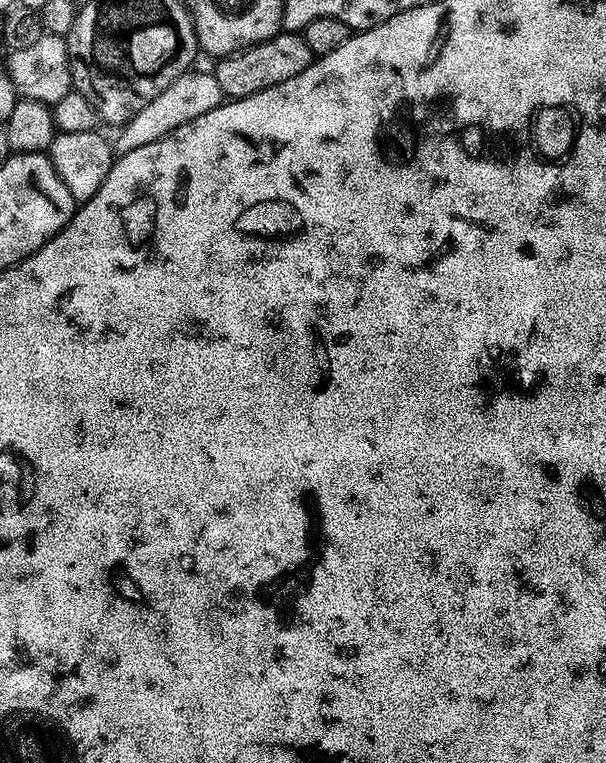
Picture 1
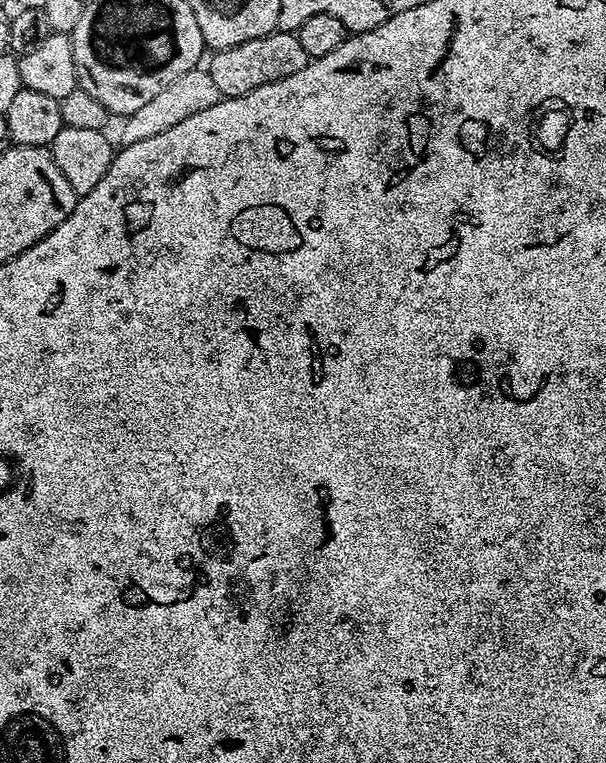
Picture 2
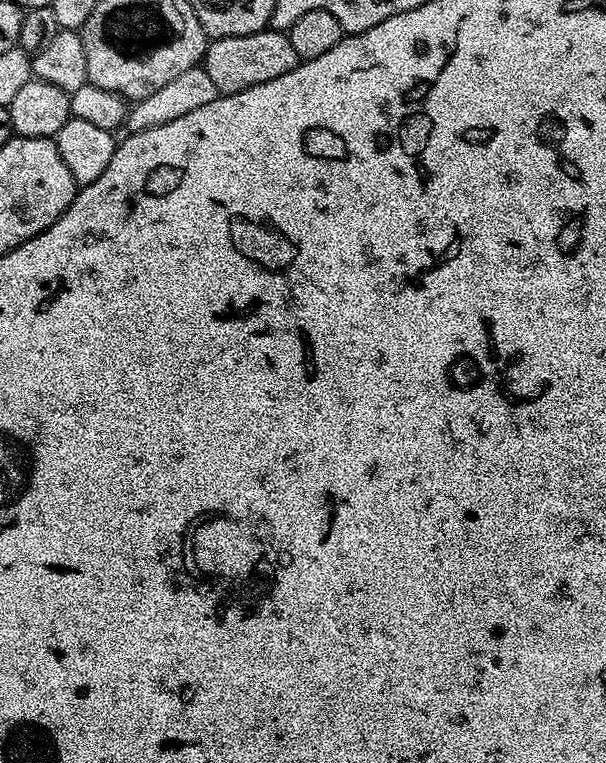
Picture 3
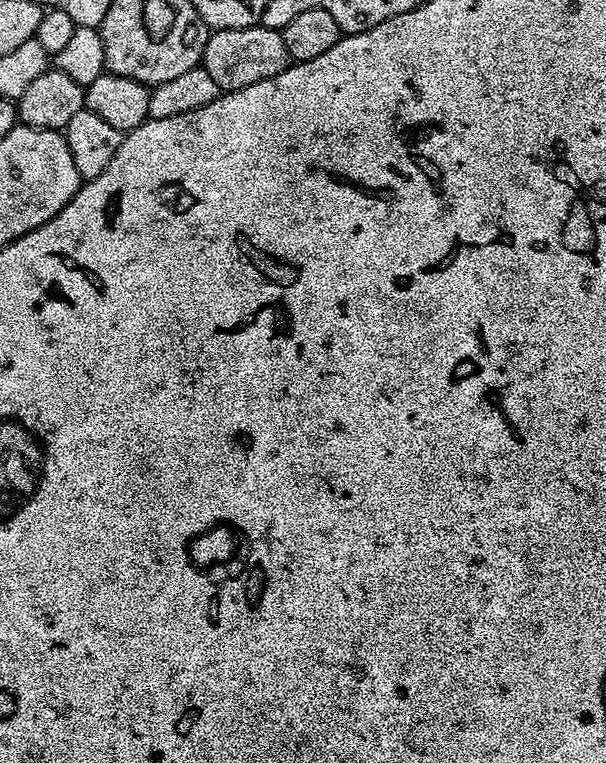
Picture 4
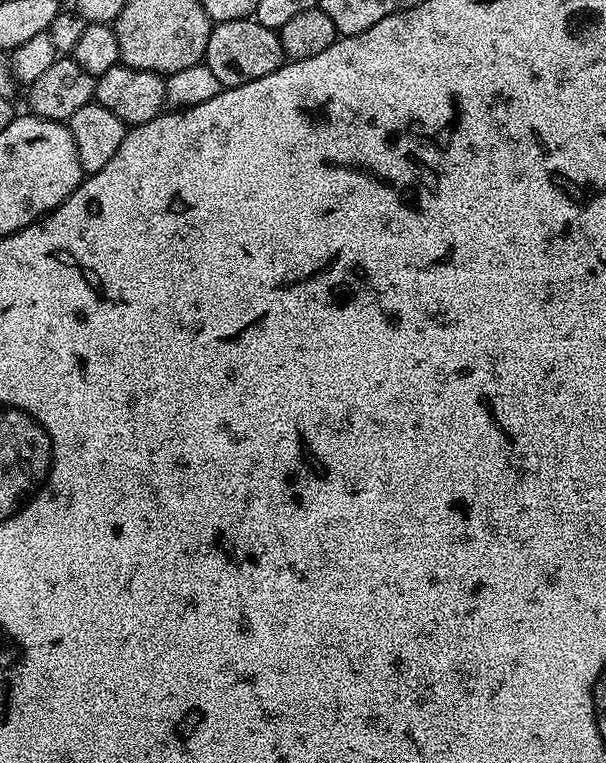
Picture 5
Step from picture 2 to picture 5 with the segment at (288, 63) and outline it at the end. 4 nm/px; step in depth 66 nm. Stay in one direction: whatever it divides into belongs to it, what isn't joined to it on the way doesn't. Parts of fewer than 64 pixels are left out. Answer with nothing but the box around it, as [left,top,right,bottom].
[203,18,285,89]

